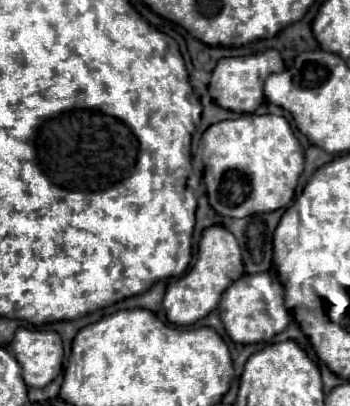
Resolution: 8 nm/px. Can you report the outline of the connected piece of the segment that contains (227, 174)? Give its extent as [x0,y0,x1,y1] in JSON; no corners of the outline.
[202,113,312,217]

